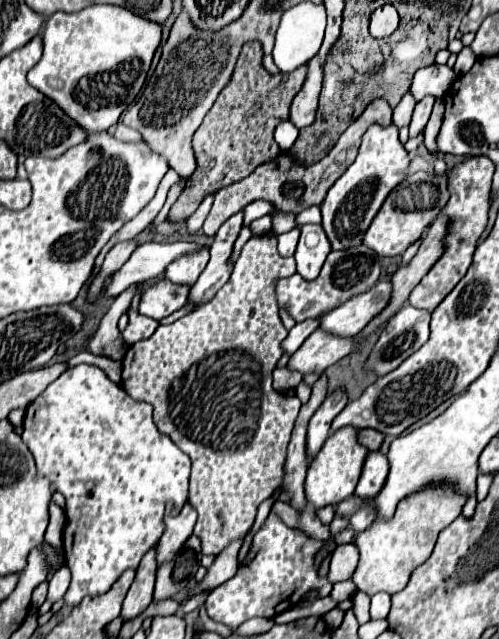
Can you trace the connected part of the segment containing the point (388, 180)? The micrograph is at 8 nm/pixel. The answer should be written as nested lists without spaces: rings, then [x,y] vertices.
[[[372,124],[362,138],[362,146],[354,164],[334,182],[322,202],[322,228],[328,236],[332,250],[352,248],[362,244],[366,228],[378,214],[386,196],[394,186],[404,180],[404,170],[408,168],[410,158],[404,146],[398,140],[398,128],[394,124],[382,128]]]

